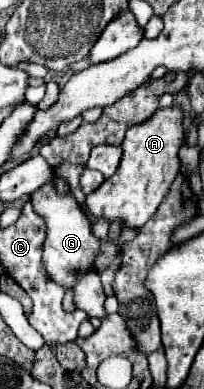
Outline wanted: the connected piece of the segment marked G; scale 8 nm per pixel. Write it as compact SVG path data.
M53 174L51 182L37 188L37 192L31 194L31 204L37 214L47 222L47 236L43 244L43 266L47 268L47 274L53 282L73 288L77 284L77 276L81 276L83 268L95 266L95 256L99 252L99 238L93 236L87 216L83 214L81 206L77 204L73 194L59 194L57 188L57 176Z

